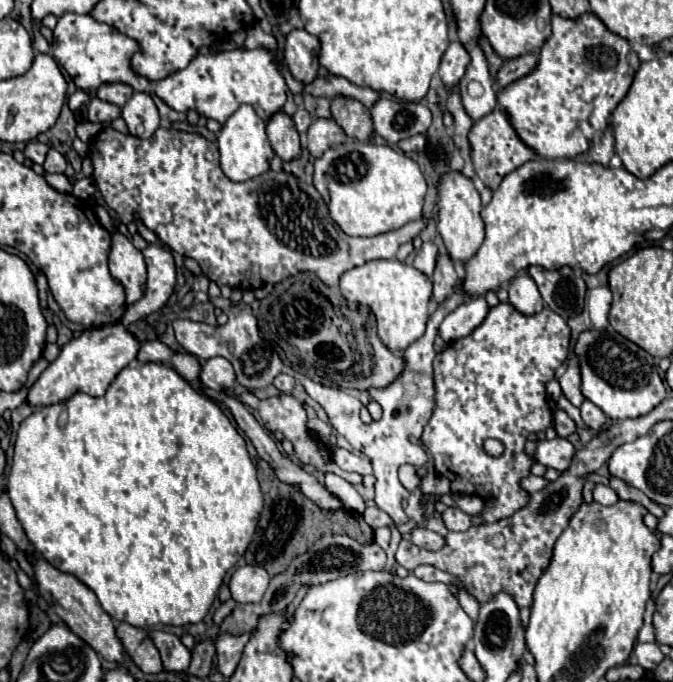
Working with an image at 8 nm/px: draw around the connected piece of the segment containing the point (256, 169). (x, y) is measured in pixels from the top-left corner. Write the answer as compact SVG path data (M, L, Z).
M242 104L222 126L218 134L218 150L220 150L220 166L222 172L232 180L232 182L244 182L250 180L252 176L260 176L270 170L270 160L274 158L274 150L268 142L266 136L266 122L258 118L252 106Z

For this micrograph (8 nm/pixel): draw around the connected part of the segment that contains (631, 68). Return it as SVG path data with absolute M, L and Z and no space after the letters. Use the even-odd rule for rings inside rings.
M586 12L576 20L568 20L562 16L552 16L552 36L546 40L540 52L538 66L524 78L512 82L498 94L502 108L508 112L512 126L526 146L536 150L540 156L548 158L574 158L588 150L594 132L606 128L612 110L624 100L634 80L634 74L640 66L638 54L630 50L630 44L608 32L606 26L592 14Z

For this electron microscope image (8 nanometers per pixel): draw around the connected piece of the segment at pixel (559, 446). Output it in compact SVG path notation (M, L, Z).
M552 438L552 440L540 440L534 452L536 462L544 464L546 468L554 468L558 472L566 470L570 466L570 460L574 456L574 446L564 438Z

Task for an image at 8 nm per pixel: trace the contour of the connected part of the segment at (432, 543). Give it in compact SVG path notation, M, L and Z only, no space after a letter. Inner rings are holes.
M414 528L410 534L410 540L426 550L440 550L444 546L444 538L428 528Z

